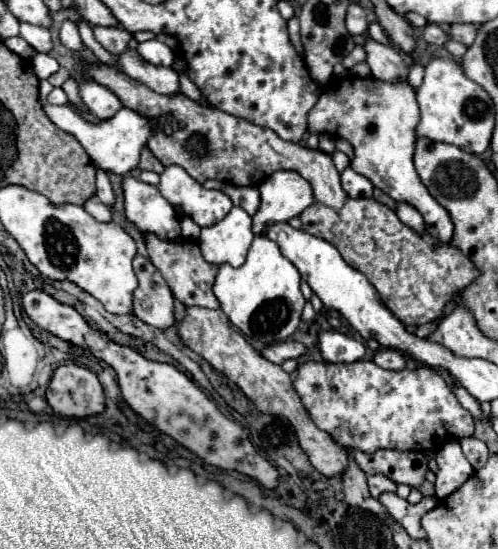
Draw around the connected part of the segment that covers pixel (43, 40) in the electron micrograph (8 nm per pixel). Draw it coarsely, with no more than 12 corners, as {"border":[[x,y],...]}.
{"border":[[21,24],[23,38],[43,54],[51,54],[53,40],[47,28]]}

